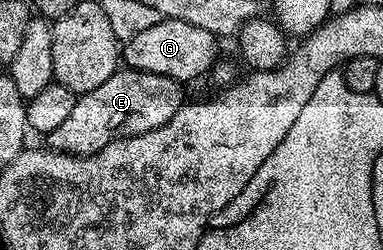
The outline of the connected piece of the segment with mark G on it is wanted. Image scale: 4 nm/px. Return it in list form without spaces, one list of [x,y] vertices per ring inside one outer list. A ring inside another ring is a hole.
[[[164,17],[149,27],[149,31],[133,35],[133,39],[122,46],[121,61],[128,69],[149,71],[153,75],[165,75],[180,83],[188,83],[216,64],[215,45],[217,38],[202,27],[193,27],[193,23],[181,23],[181,19]]]

